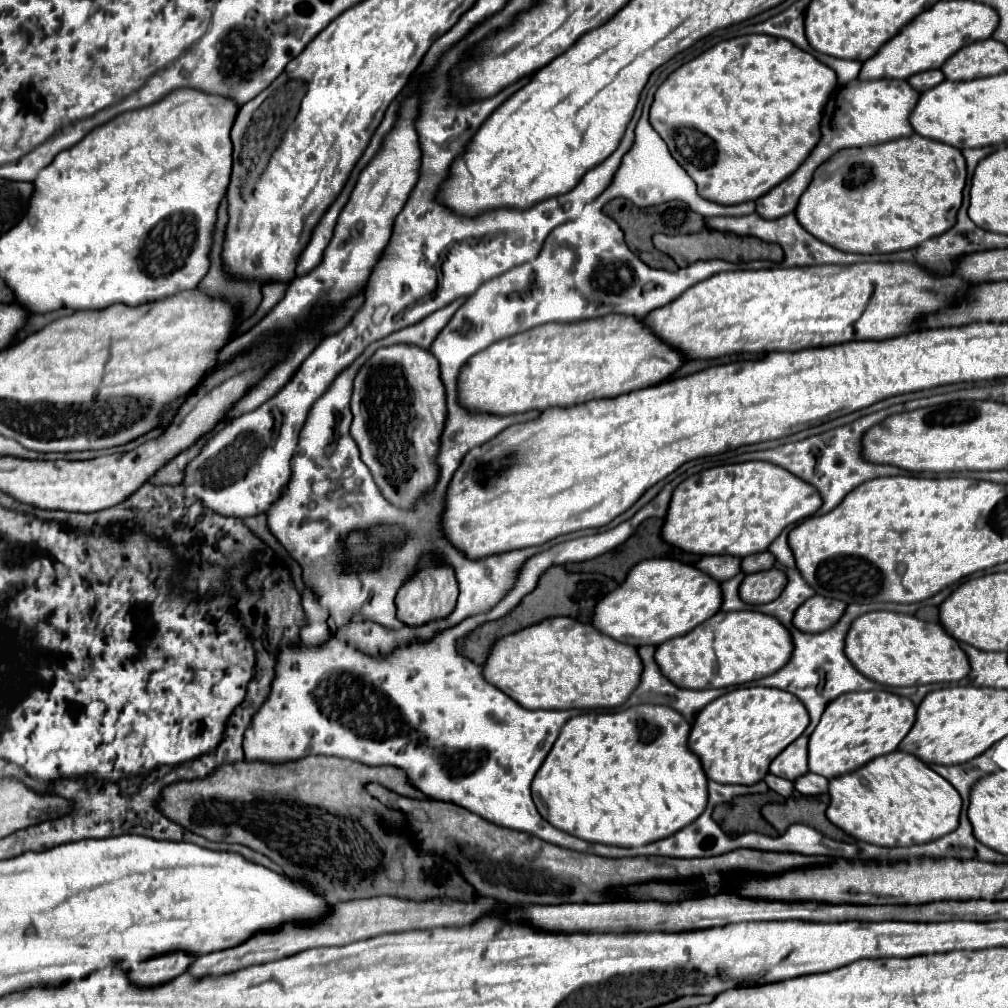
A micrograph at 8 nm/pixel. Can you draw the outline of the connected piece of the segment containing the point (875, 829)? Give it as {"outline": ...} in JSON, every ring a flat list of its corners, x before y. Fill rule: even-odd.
{"outline":[[901,750,879,756,851,774,829,780,829,796,831,802,827,808,827,818,849,836,863,842,873,842,877,846,911,846,937,840,957,828,961,814,961,796,957,794,957,790,917,756]]}

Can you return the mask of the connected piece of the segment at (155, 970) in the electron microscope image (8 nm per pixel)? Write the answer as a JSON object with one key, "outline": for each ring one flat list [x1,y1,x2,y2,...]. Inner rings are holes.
{"outline":[[161,954,161,958,149,958,149,962,133,966,129,978,139,986,157,986,183,974,193,962,195,958,189,958,189,954]]}

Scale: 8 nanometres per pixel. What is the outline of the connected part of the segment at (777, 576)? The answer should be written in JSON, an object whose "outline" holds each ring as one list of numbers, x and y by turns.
{"outline":[[775,568,747,574,739,586,739,596,747,604,767,604,779,598,785,584,787,584,785,574]]}

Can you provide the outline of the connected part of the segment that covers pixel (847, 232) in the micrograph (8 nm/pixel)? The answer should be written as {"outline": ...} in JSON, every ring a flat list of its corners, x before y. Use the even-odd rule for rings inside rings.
{"outline":[[919,134,869,148,847,148,817,168,795,216,809,234,843,252,909,250,953,226,967,178,963,160,961,150]]}

